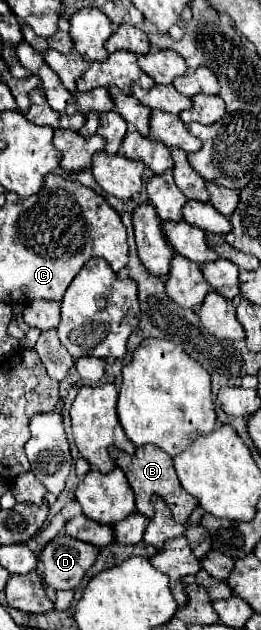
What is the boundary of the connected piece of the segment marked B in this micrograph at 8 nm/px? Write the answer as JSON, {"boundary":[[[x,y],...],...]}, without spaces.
{"boundary":[[[145,445],[145,447],[137,447],[137,451],[135,451],[133,457],[131,457],[131,455],[125,455],[121,449],[115,449],[115,447],[111,447],[109,453],[111,453],[115,465],[123,469],[123,473],[125,473],[125,477],[127,477],[127,481],[129,481],[133,493],[135,493],[137,511],[139,511],[143,517],[147,517],[147,519],[153,517],[151,497],[153,497],[153,495],[159,495],[159,497],[163,497],[163,501],[169,505],[169,509],[171,509],[171,513],[173,513],[173,517],[175,517],[177,523],[185,523],[185,521],[189,519],[191,511],[197,507],[197,499],[193,499],[193,497],[181,487],[181,483],[179,483],[179,479],[177,479],[177,473],[175,473],[175,467],[173,467],[173,459],[171,459],[165,451],[161,451],[159,447],[153,447],[153,445]]]}

